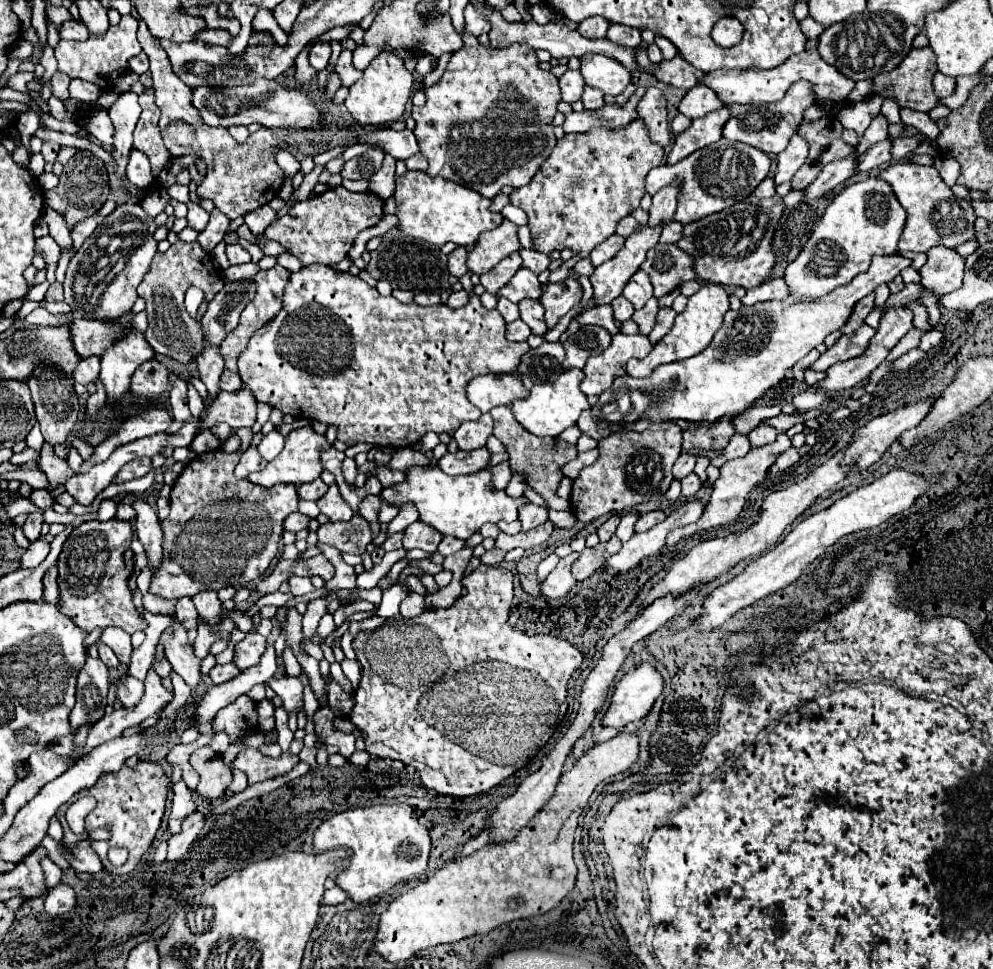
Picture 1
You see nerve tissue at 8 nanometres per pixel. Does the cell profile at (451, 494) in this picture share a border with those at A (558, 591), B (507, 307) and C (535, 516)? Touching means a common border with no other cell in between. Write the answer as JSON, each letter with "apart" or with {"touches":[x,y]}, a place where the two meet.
{"A":"apart","B":"apart","C":{"touches":[519,508]}}

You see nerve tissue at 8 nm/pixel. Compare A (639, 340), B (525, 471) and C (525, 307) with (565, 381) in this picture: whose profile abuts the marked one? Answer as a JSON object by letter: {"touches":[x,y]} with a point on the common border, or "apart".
{"A":{"touches":[580,383]},"B":{"touches":[526,429]},"C":"apart"}

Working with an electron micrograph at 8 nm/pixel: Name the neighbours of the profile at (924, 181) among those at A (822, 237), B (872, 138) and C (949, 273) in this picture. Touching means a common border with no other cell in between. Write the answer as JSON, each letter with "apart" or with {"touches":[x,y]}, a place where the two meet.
{"A":{"touches":[901,207]},"B":"apart","C":{"touches":[941,245]}}

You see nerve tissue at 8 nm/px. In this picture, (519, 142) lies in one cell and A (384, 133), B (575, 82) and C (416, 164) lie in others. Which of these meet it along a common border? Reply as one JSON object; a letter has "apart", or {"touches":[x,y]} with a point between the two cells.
{"A":{"touches":[416,140]},"B":{"touches":[559,89]},"C":{"touches":[426,160]}}

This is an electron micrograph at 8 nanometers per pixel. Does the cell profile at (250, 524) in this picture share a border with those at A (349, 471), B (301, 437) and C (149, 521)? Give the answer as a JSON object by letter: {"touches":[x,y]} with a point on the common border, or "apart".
{"A":"apart","B":{"touches":[270,486]},"C":{"touches":[161,545]}}

